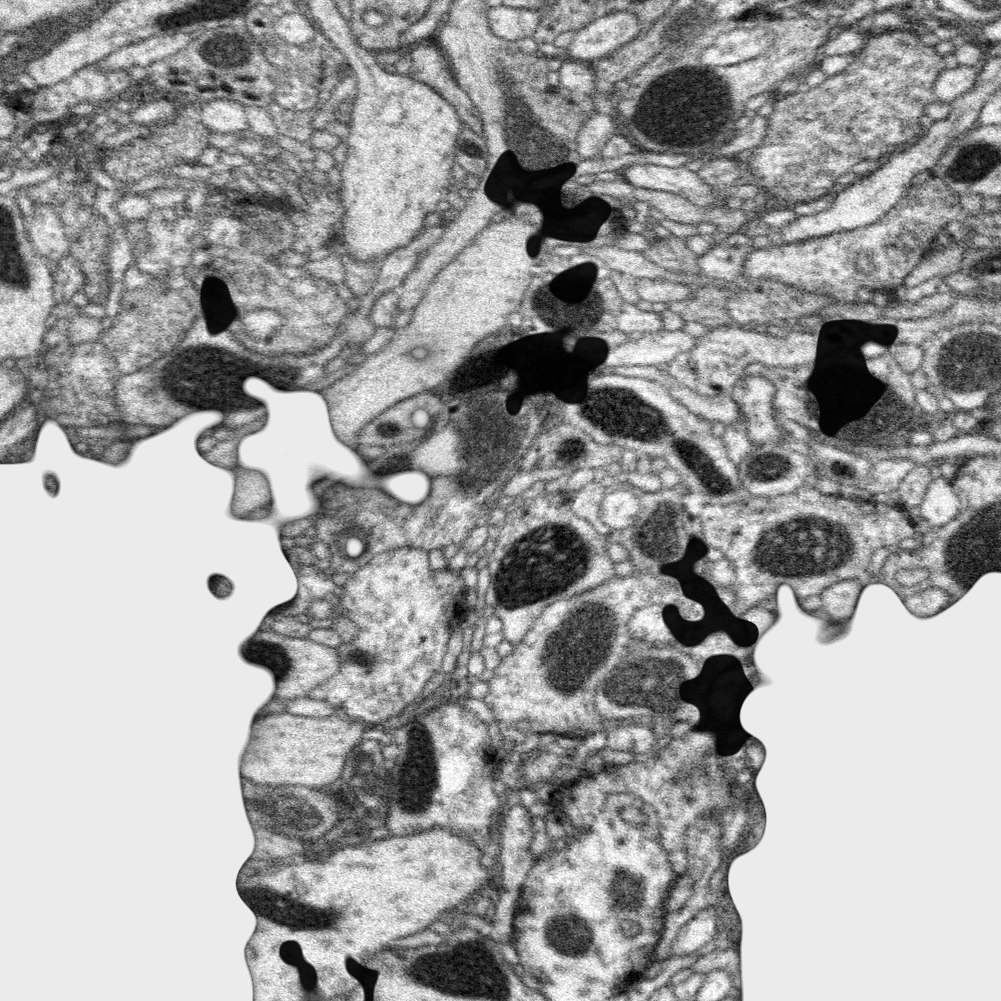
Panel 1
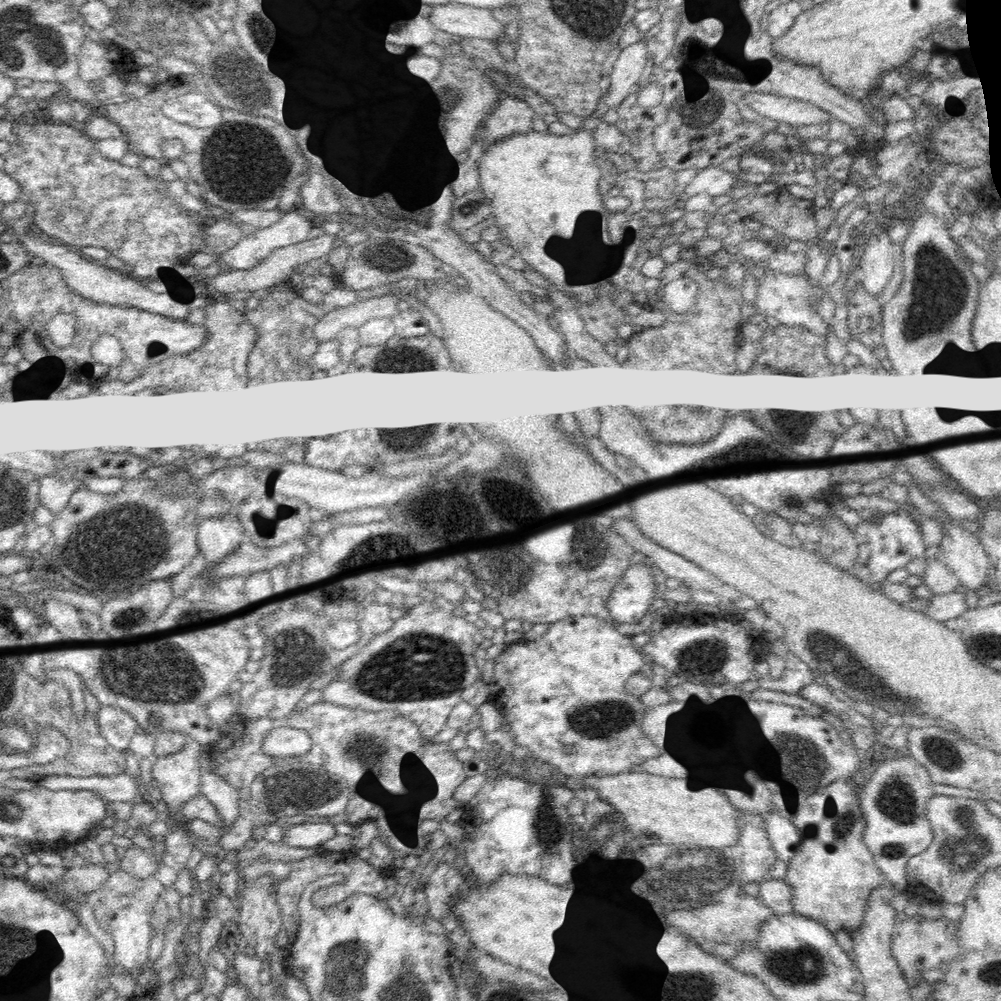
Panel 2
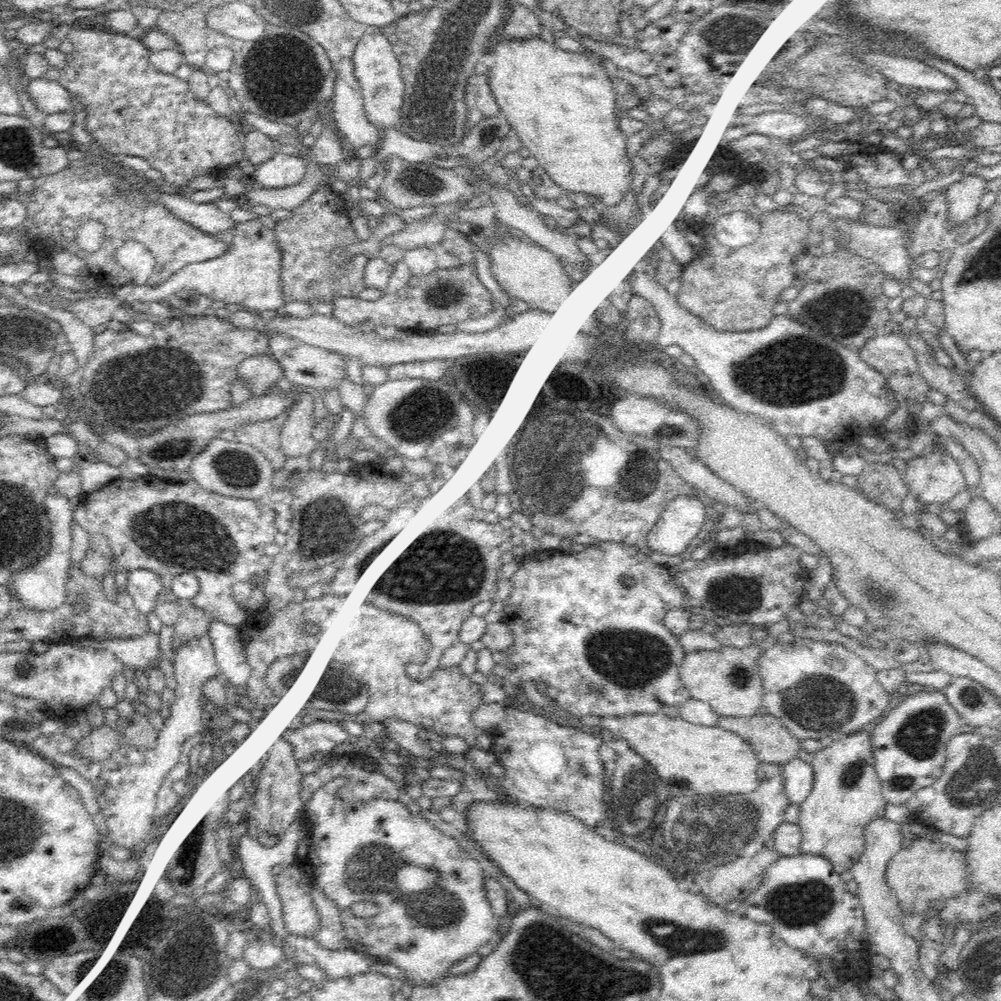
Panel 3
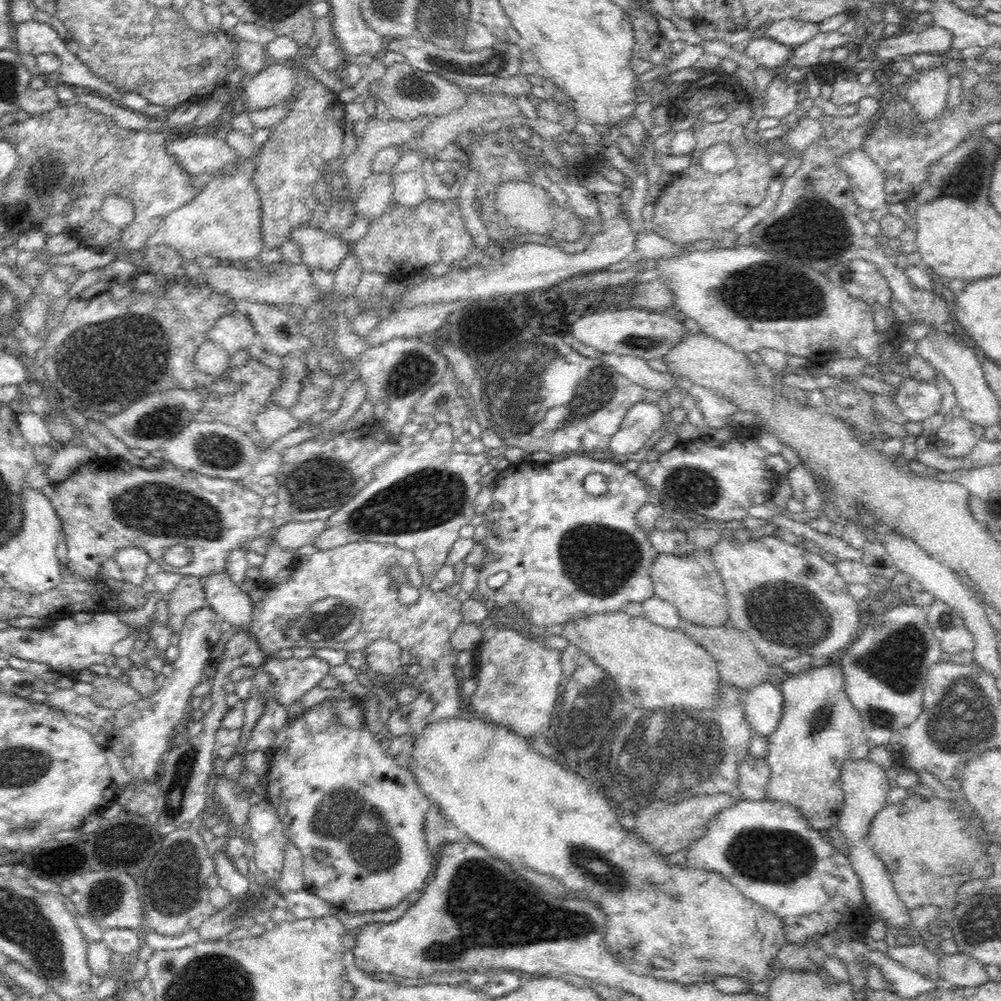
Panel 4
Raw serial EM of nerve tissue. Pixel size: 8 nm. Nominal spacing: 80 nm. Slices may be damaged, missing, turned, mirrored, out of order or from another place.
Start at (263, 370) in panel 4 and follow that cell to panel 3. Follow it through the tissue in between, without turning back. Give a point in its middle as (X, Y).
(265, 435)

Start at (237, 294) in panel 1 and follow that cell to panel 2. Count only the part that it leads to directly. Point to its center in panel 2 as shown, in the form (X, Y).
(663, 360)

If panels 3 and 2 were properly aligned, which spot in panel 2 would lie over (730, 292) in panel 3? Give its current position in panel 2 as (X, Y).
(670, 362)

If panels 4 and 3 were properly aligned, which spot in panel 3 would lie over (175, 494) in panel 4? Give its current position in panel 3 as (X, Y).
(191, 518)

